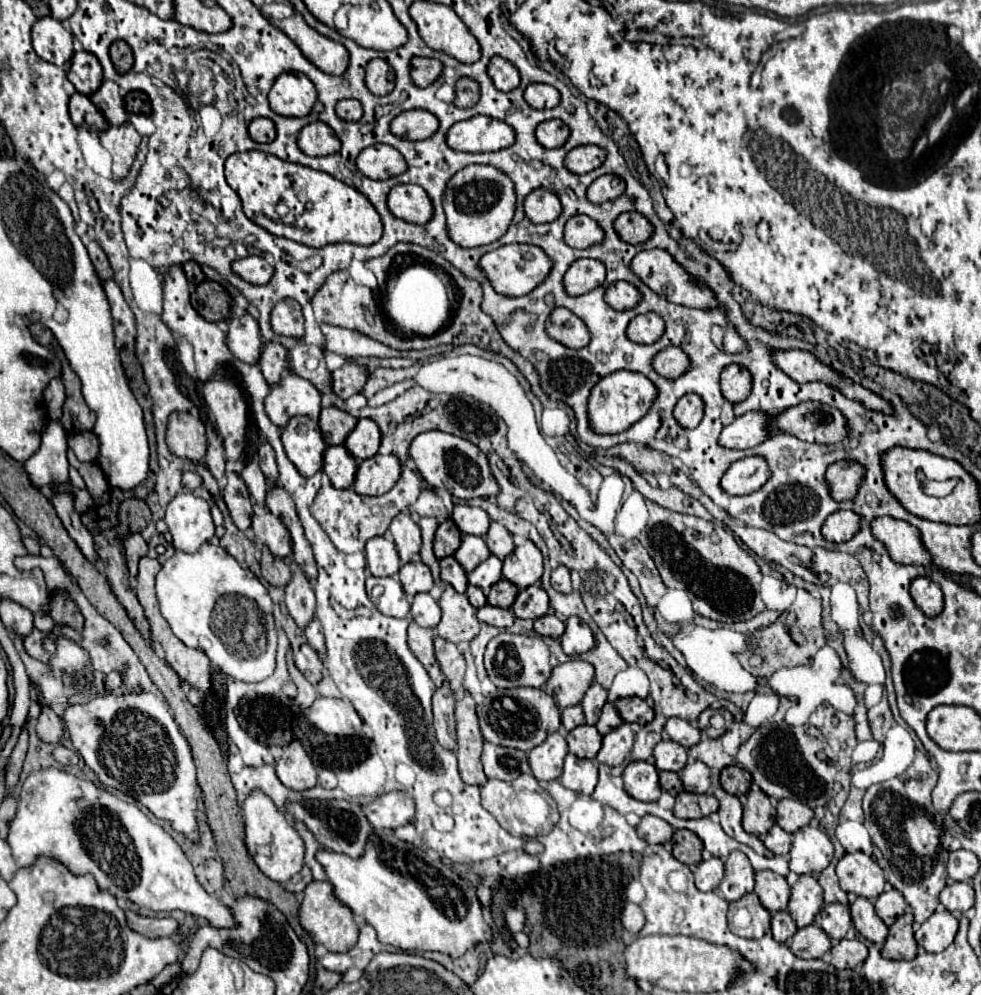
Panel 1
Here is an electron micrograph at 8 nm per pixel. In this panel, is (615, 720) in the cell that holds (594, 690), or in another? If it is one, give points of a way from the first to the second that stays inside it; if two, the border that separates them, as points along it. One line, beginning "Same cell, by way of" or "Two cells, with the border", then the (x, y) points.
Two cells, with the border (596, 725), (596, 722), (599, 720), (599, 715), (601, 714), (602, 708), (604, 707), (604, 704), (606, 704), (606, 702), (608, 701)

